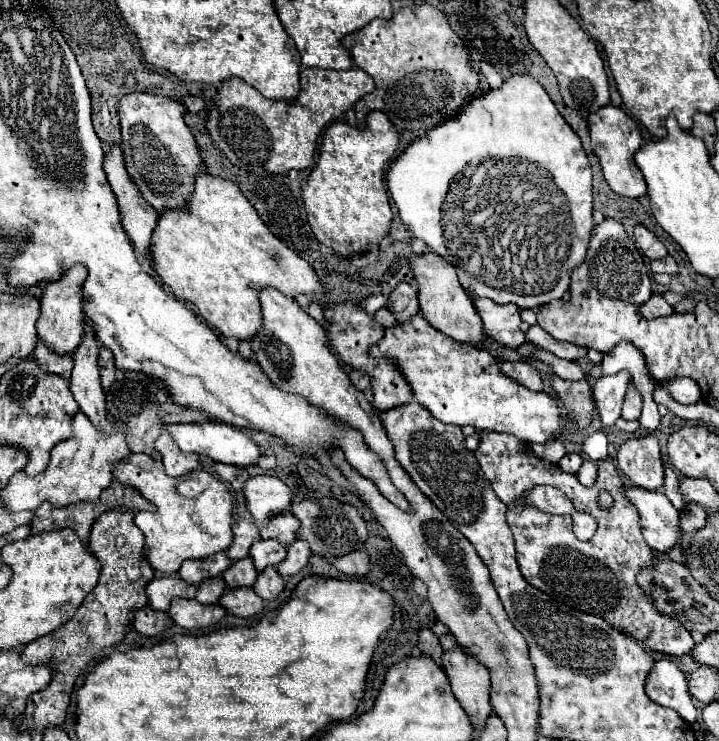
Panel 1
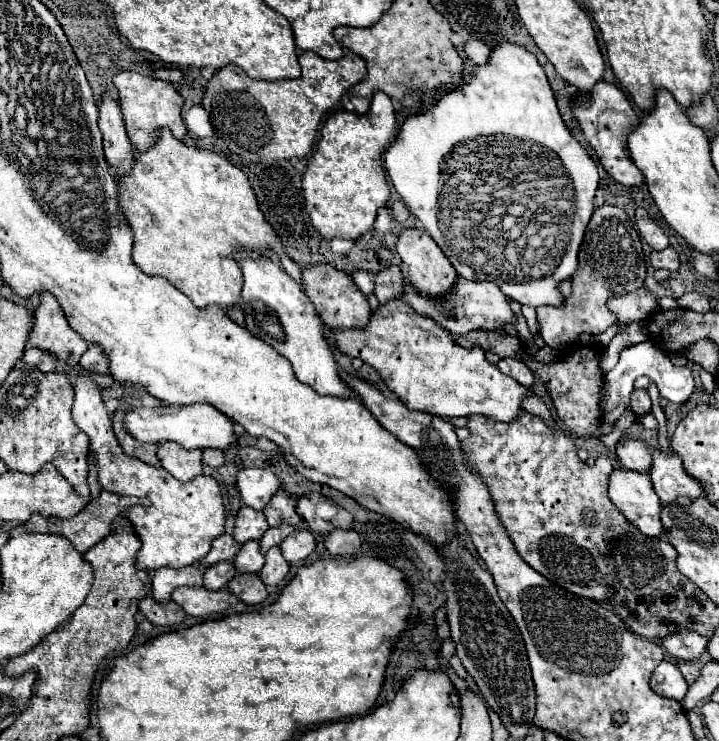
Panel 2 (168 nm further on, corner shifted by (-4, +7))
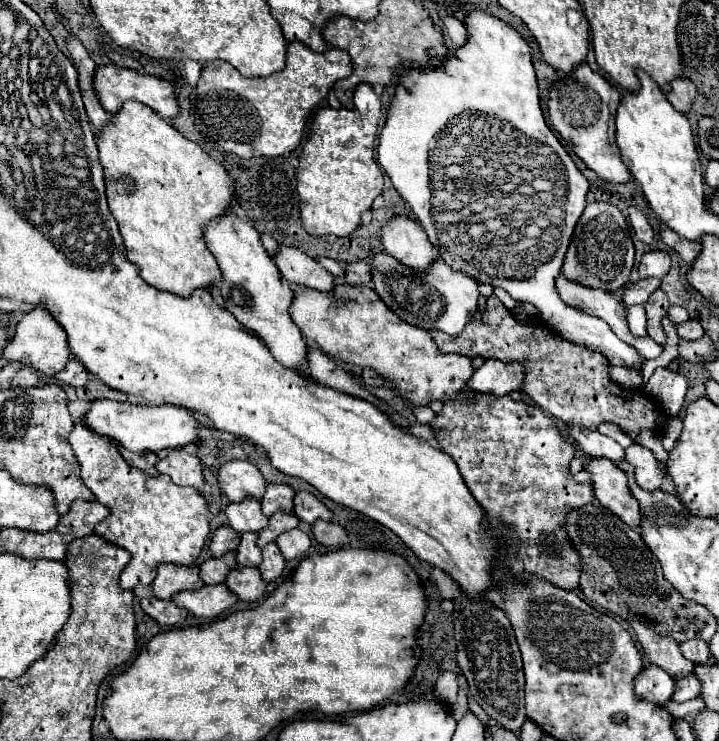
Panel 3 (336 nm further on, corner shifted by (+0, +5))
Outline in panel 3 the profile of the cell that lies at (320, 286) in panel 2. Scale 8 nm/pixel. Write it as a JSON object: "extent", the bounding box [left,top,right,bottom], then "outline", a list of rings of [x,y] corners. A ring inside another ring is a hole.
{"extent":[272,246,334,292],"outline":[[[278,246],[276,256],[272,256],[272,260],[288,282],[298,282],[302,286],[310,286],[322,292],[334,288],[334,276],[326,272],[314,258],[292,246]]]}

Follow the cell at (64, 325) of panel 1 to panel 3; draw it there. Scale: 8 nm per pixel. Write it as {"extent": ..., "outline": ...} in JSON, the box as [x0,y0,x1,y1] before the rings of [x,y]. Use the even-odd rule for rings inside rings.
{"extent":[2,308,70,376],"outline":[[[36,308],[30,314],[24,314],[16,324],[14,336],[4,348],[2,356],[8,362],[22,362],[46,376],[54,376],[70,360],[70,352],[66,350],[66,332],[62,330],[62,326],[58,326],[58,322],[54,322],[54,318],[50,318],[50,314],[46,314],[46,310]]]}

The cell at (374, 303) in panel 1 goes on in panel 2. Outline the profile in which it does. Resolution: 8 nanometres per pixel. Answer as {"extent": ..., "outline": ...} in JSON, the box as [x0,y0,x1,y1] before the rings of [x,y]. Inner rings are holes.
{"extent":[352,272,374,296],"outline":[[[354,272],[352,274],[352,278],[354,278],[354,282],[358,284],[358,288],[366,294],[366,296],[370,296],[370,294],[374,294],[374,280],[372,280],[372,276],[368,274],[368,272]]]}

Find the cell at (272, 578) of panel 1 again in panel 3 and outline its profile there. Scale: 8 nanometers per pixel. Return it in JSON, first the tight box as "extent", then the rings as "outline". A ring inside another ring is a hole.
{"extent":[258,542,286,582],"outline":[[[276,542],[266,544],[266,546],[262,548],[262,554],[264,554],[264,560],[262,560],[262,564],[258,566],[258,568],[260,568],[260,574],[262,574],[262,578],[264,578],[266,582],[272,582],[272,580],[276,580],[276,578],[282,574],[286,560],[284,560],[282,552],[278,550]]]}

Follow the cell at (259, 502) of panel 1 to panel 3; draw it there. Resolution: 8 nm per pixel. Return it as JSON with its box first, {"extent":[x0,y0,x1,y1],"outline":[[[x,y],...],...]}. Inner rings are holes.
{"extent":[218,460,266,502],"outline":[[[232,460],[218,468],[218,486],[230,498],[230,502],[240,502],[246,496],[262,498],[266,482],[252,462]]]}

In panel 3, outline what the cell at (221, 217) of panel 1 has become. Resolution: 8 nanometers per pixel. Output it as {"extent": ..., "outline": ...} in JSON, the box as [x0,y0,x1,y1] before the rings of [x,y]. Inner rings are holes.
{"extent":[96,100,234,296],"outline":[[[126,100],[122,108],[110,116],[104,128],[96,132],[96,146],[104,168],[108,208],[124,238],[126,258],[140,266],[142,278],[150,286],[178,296],[188,296],[194,288],[210,288],[210,284],[218,282],[222,272],[214,256],[206,250],[202,226],[230,210],[230,200],[234,196],[234,180],[220,162],[212,160],[198,144],[186,140],[174,126],[166,124],[154,110],[136,100]]]}

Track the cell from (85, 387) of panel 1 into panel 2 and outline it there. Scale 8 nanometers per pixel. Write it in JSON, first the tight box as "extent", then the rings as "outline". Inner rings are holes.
{"extent":[72,374,226,570],"outline":[[[82,374],[74,382],[74,392],[76,400],[72,406],[72,416],[78,428],[82,428],[82,432],[86,432],[90,438],[90,448],[94,450],[100,466],[102,488],[108,492],[150,500],[150,506],[132,508],[130,514],[126,514],[142,540],[136,566],[142,570],[158,570],[162,566],[184,568],[202,560],[210,552],[212,540],[224,534],[226,514],[220,484],[206,474],[192,478],[190,482],[180,482],[164,468],[156,468],[126,456],[122,448],[118,448],[118,440],[112,432],[112,420],[98,386],[86,374]]]}

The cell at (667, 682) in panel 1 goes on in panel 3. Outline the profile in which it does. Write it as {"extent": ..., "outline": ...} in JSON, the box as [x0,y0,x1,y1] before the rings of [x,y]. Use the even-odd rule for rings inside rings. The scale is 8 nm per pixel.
{"extent":[634,664,674,706],"outline":[[[646,664],[642,672],[634,678],[634,694],[638,700],[662,706],[672,698],[672,692],[674,692],[674,680],[654,664]]]}

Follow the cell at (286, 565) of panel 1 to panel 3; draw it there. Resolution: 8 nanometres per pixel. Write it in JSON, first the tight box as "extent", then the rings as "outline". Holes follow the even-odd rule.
{"extent":[276,528,310,560],"outline":[[[294,528],[286,534],[282,534],[278,540],[276,540],[280,552],[284,554],[286,560],[292,560],[292,558],[298,558],[302,556],[308,548],[310,548],[310,536],[306,532],[302,532],[300,528]]]}

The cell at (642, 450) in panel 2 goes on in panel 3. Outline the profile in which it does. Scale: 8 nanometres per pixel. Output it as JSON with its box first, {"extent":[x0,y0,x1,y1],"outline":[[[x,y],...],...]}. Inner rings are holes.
{"extent":[564,424,624,462],"outline":[[[564,424],[564,428],[588,456],[594,456],[594,458],[604,456],[612,462],[624,460],[624,448],[616,440],[602,436],[598,430],[588,430],[578,424]]]}

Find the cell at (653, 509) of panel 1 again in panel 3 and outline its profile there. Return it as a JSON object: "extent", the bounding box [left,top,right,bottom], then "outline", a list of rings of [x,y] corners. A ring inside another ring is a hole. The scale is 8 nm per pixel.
{"extent":[584,458,640,528],"outline":[[[588,458],[584,462],[584,470],[590,472],[590,484],[600,504],[610,508],[628,526],[638,528],[640,508],[634,496],[628,492],[626,474],[608,458]]]}

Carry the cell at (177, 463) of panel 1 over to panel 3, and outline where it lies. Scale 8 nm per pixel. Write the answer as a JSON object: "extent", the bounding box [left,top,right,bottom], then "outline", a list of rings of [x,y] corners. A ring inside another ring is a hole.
{"extent":[156,450,204,490],"outline":[[[172,450],[168,458],[158,460],[156,470],[160,474],[168,474],[178,486],[192,486],[198,490],[204,484],[200,460],[192,454],[186,454],[184,450]]]}

